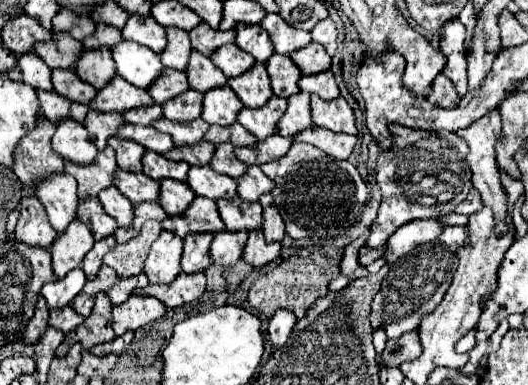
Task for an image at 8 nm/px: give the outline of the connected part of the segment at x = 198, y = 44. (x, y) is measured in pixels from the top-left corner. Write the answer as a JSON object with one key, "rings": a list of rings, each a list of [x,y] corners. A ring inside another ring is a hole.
{"rings":[[[199,23],[197,27],[193,27],[189,31],[189,39],[191,39],[191,47],[197,49],[203,55],[211,55],[211,51],[219,49],[225,43],[233,43],[235,41],[235,29],[229,31],[213,31],[211,27],[207,27],[207,23]]]}

